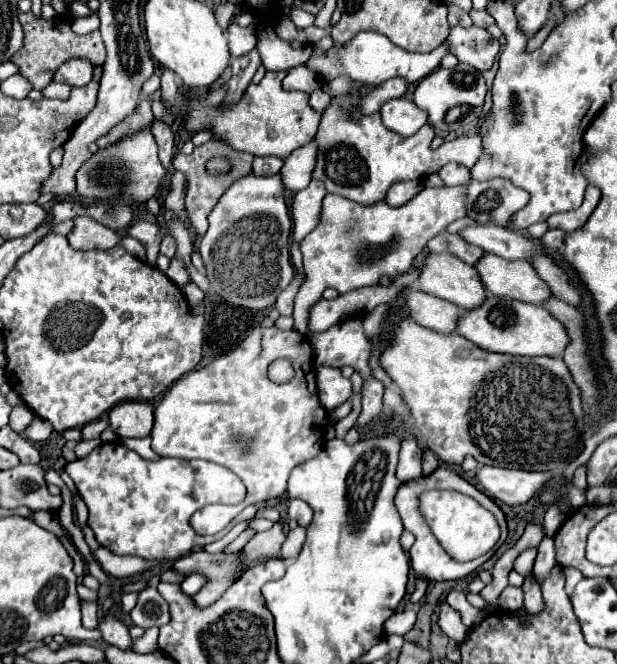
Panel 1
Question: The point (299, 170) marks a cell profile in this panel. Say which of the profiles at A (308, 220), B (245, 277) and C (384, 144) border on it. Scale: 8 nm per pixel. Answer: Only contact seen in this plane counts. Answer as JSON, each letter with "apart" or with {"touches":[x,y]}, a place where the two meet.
{"A":{"touches":[304,187]},"B":{"touches":[281,181]},"C":{"touches":[316,159]}}

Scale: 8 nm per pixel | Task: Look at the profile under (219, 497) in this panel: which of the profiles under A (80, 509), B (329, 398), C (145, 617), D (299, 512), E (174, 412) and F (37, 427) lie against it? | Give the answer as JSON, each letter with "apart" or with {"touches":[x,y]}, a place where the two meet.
{"A":{"touches":[85,505]},"B":"apart","C":"apart","D":"apart","E":{"touches":[216,504]},"F":"apart"}

